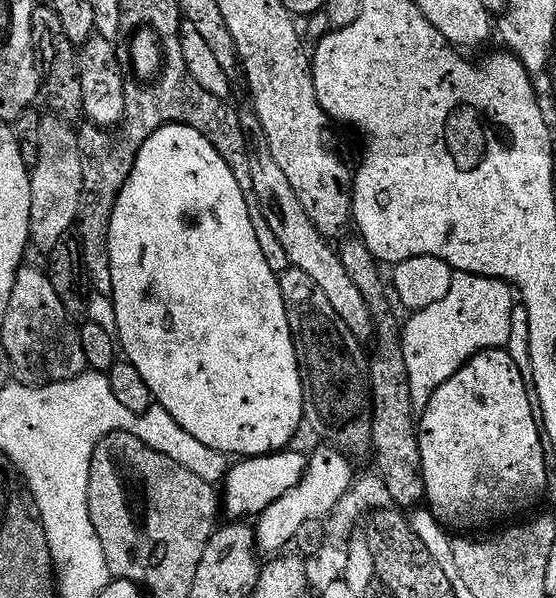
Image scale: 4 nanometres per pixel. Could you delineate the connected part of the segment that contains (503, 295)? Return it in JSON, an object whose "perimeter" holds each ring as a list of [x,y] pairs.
{"perimeter":[[[457,272],[443,302],[435,302],[412,313],[406,324],[404,321],[401,349],[407,362],[414,413],[424,412],[435,390],[439,390],[439,386],[443,386],[443,382],[454,376],[472,356],[489,348],[505,348],[508,345],[514,307],[515,292],[506,281]]]}

